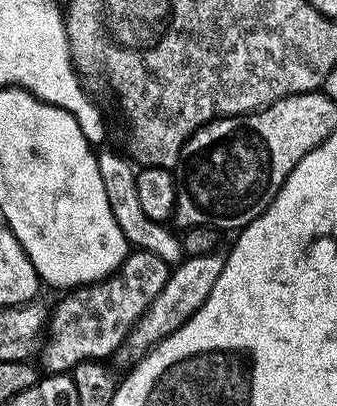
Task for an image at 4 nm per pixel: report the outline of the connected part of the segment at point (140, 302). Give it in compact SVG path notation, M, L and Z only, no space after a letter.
M135 251L110 277L60 296L59 306L49 317L49 332L41 350L42 368L48 374L67 373L80 361L118 354L151 301L165 287L168 276L168 264L157 255Z

